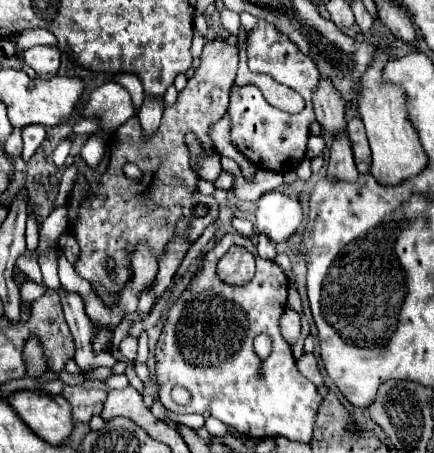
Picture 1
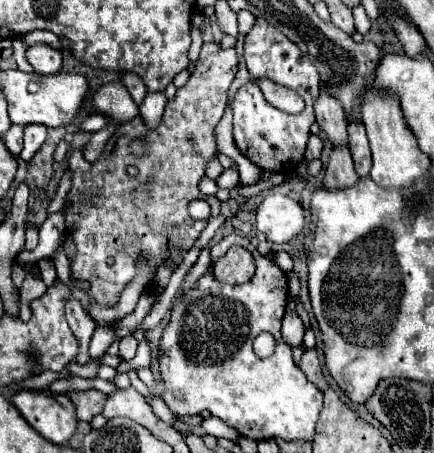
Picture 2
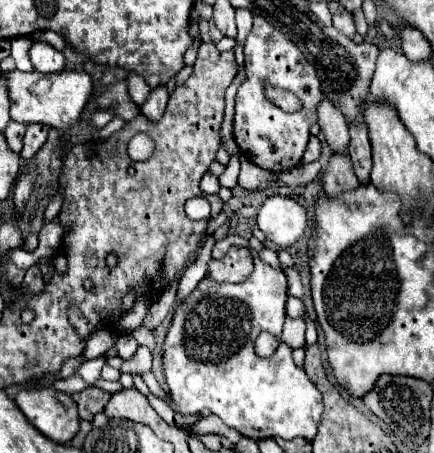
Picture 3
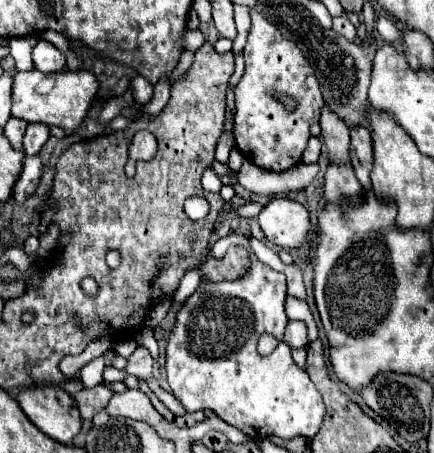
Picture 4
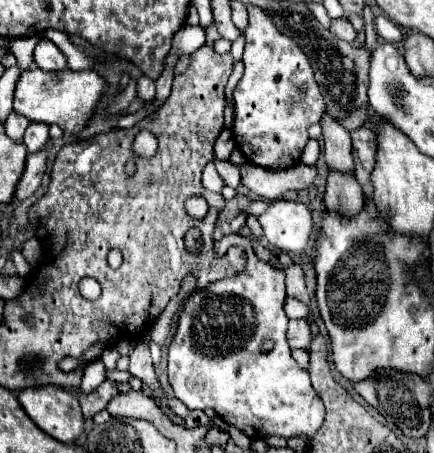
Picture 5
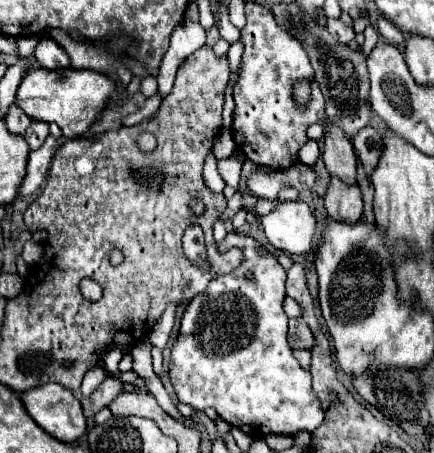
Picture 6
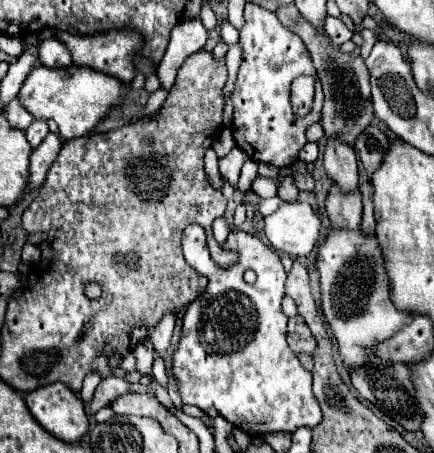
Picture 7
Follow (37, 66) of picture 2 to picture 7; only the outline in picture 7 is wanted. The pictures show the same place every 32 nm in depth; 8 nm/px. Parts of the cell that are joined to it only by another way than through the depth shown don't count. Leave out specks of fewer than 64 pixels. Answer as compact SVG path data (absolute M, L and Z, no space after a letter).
M56 38L40 42L38 58L40 58L40 64L48 66L48 68L72 66L72 56L70 56L68 48L64 48L64 44L60 44L60 40L56 40Z

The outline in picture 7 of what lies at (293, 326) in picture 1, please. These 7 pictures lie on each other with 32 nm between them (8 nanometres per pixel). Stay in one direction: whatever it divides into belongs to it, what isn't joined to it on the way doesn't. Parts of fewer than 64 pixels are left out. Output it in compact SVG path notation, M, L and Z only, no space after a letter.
M294 316L288 320L288 344L296 354L310 354L314 356L316 340L308 332L308 324L300 316Z

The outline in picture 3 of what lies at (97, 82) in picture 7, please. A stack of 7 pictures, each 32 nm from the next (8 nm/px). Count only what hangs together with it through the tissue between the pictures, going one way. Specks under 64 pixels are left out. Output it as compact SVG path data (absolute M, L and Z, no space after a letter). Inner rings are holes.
M14 70L14 72L8 72L6 74L8 78L8 92L10 92L10 118L12 120L18 120L18 122L24 122L24 124L32 124L32 122L40 122L40 124L46 124L46 126L52 126L52 128L60 128L60 130L70 130L72 126L76 126L80 122L80 116L90 100L90 94L94 90L94 82L92 82L92 76L86 74L86 72L70 72L70 70L62 70L62 72L56 72L56 74L48 74L44 76L42 72L20 72L20 70ZM42 78L48 78L50 80L50 86L46 90L44 96L36 96L32 92L32 88L42 80Z

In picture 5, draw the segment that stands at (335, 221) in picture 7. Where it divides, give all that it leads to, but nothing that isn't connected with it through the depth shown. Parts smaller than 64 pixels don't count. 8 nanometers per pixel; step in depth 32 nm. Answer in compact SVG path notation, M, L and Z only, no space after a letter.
M330 172L324 204L326 204L326 210L330 210L332 214L352 218L352 216L358 216L358 212L362 212L364 194L354 176Z

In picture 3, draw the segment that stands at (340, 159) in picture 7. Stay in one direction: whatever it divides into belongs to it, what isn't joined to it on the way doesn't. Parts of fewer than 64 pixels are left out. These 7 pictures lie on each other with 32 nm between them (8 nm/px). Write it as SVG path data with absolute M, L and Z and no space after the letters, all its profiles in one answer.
M322 100L318 106L318 124L322 128L322 134L326 138L326 144L330 146L332 154L348 154L348 124L344 116L332 106L332 102Z

